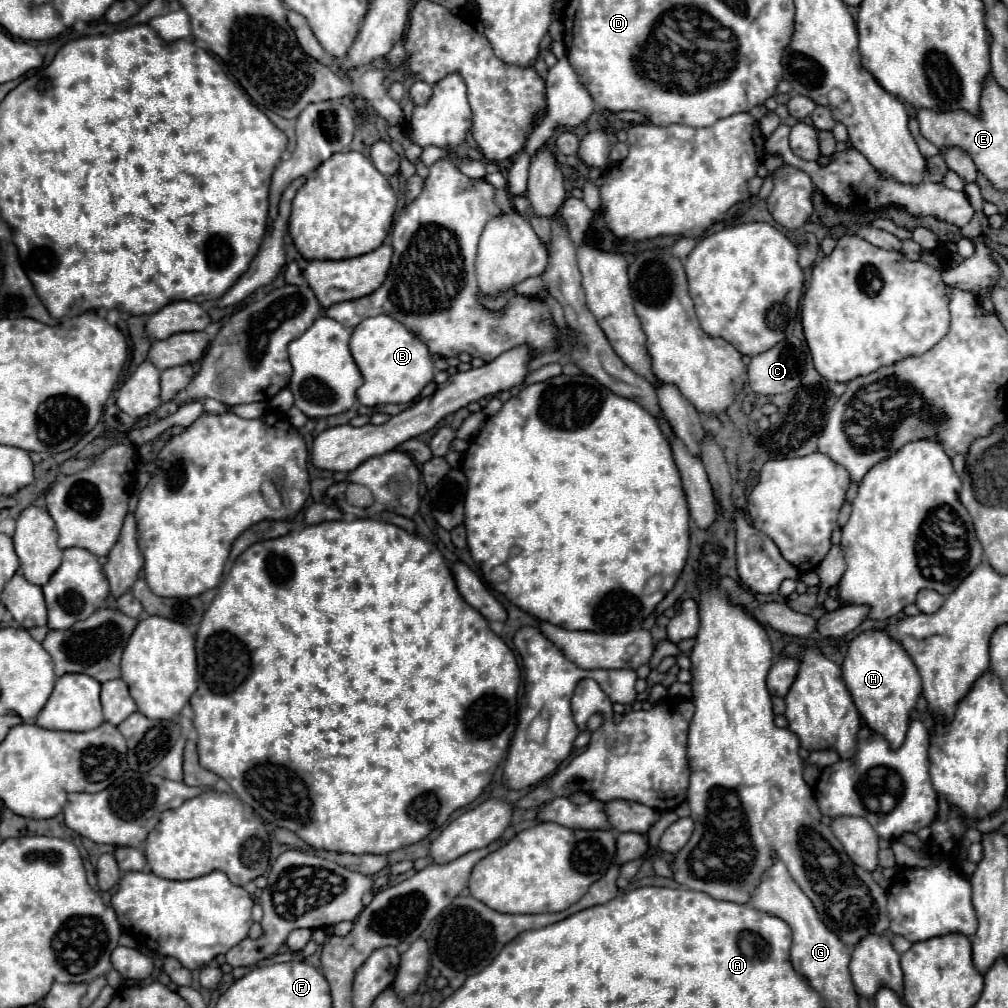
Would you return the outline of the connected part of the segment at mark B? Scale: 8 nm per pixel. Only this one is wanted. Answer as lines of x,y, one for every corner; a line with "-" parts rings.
386,314
366,318
354,328
350,352
364,376
364,384
356,392
362,406
408,404
434,378
434,364
428,348
410,330

